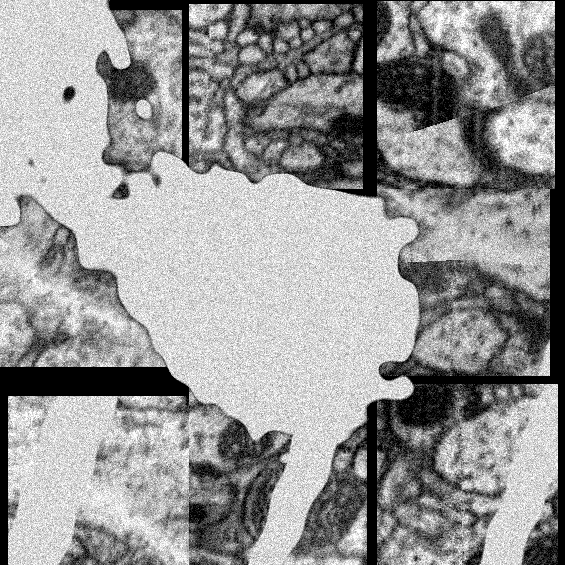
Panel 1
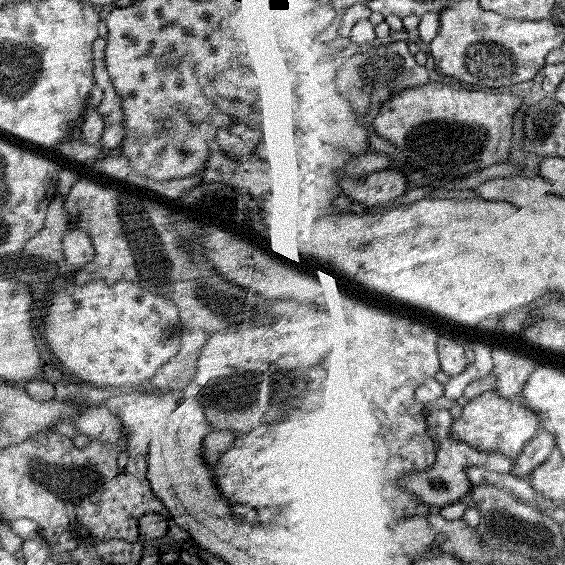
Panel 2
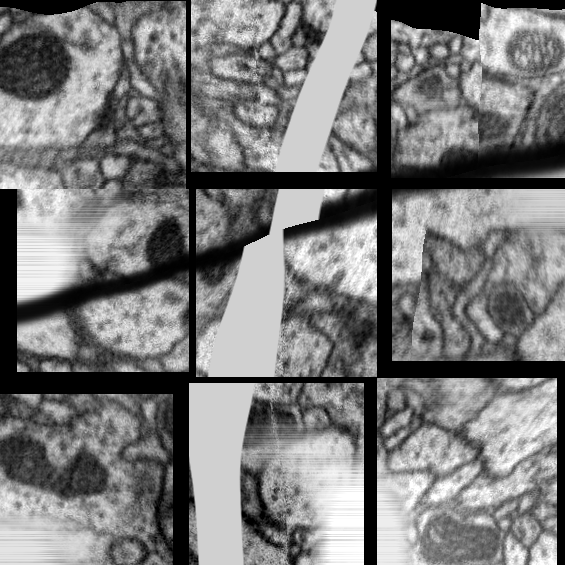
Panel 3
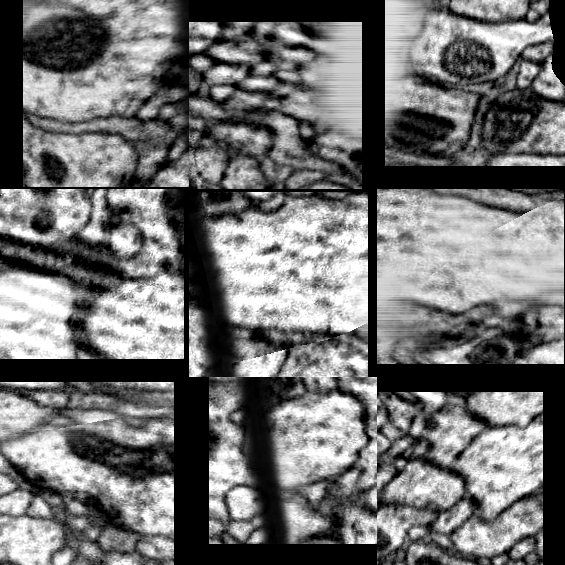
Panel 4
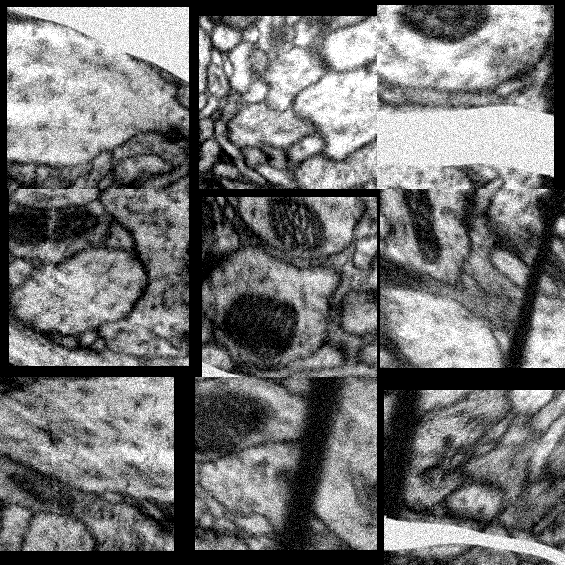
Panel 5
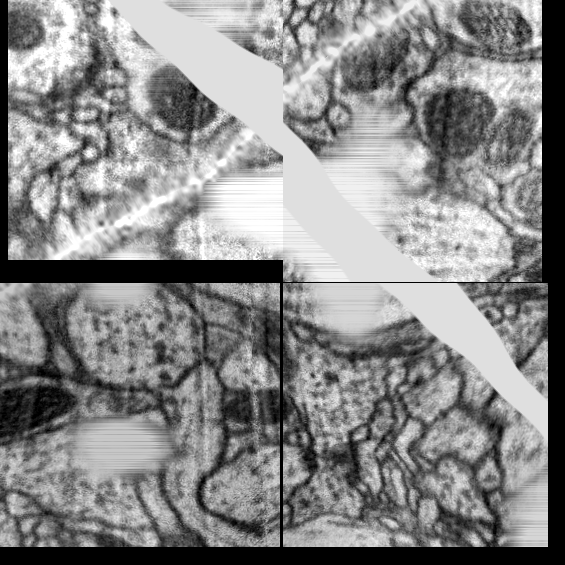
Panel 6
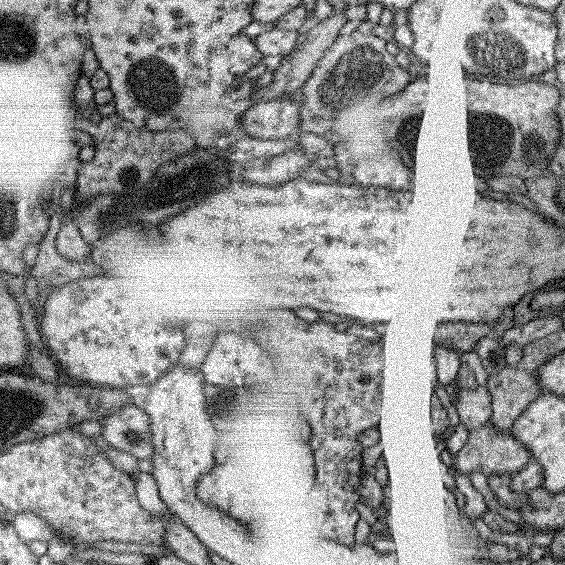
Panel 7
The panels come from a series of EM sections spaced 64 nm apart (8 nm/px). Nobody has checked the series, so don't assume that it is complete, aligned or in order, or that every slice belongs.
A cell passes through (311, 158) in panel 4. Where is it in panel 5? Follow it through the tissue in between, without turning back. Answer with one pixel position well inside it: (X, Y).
(507, 469)

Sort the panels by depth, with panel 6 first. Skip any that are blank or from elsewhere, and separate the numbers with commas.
6, 7, 5, 2, 4, 3, 1

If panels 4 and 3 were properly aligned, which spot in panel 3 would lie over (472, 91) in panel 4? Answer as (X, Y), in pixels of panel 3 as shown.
(539, 84)

